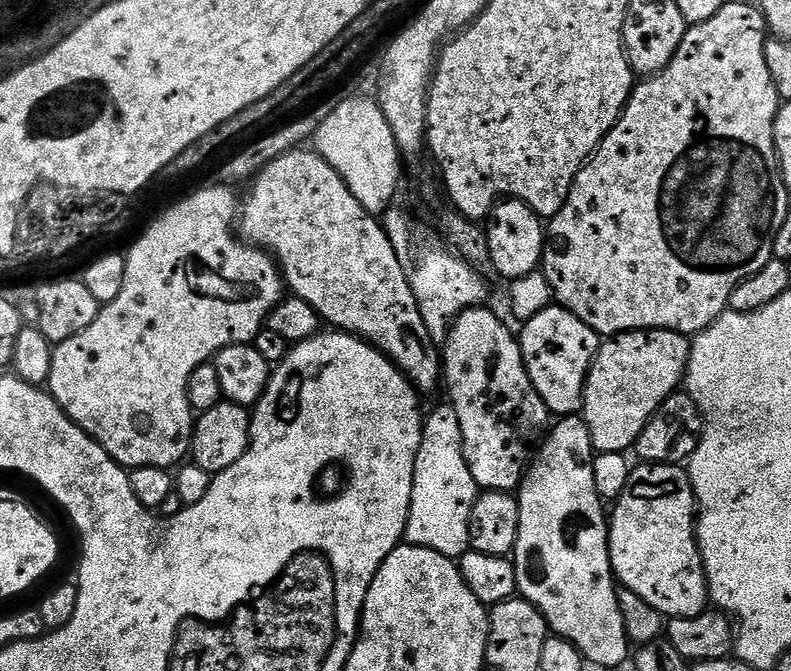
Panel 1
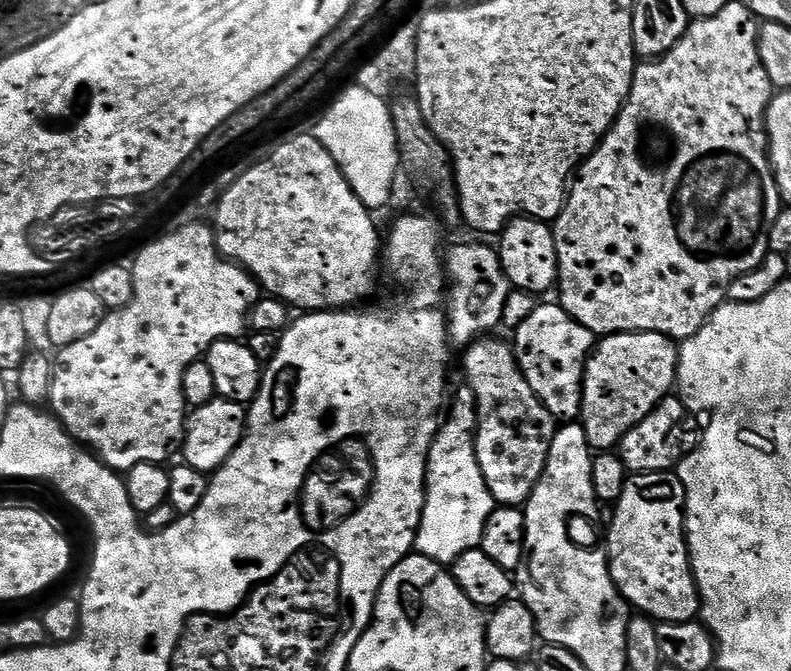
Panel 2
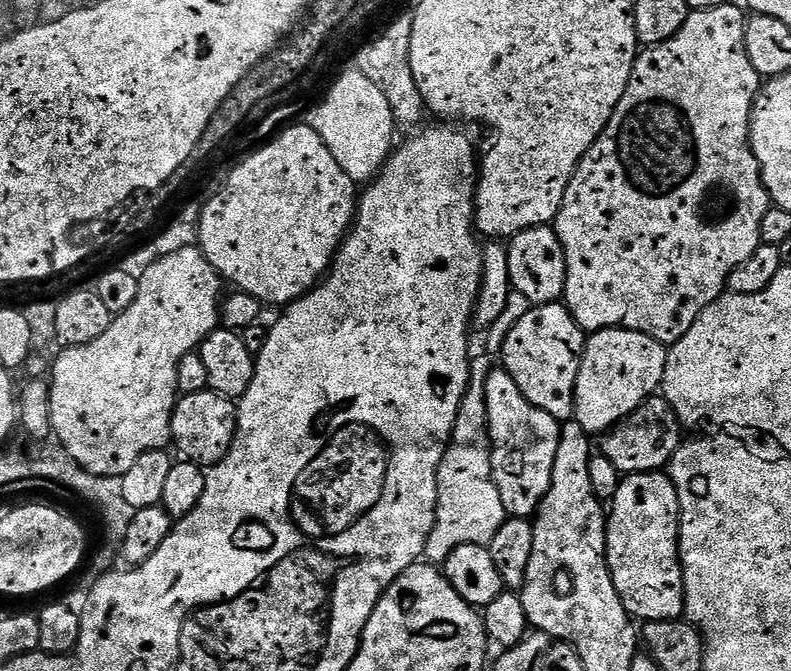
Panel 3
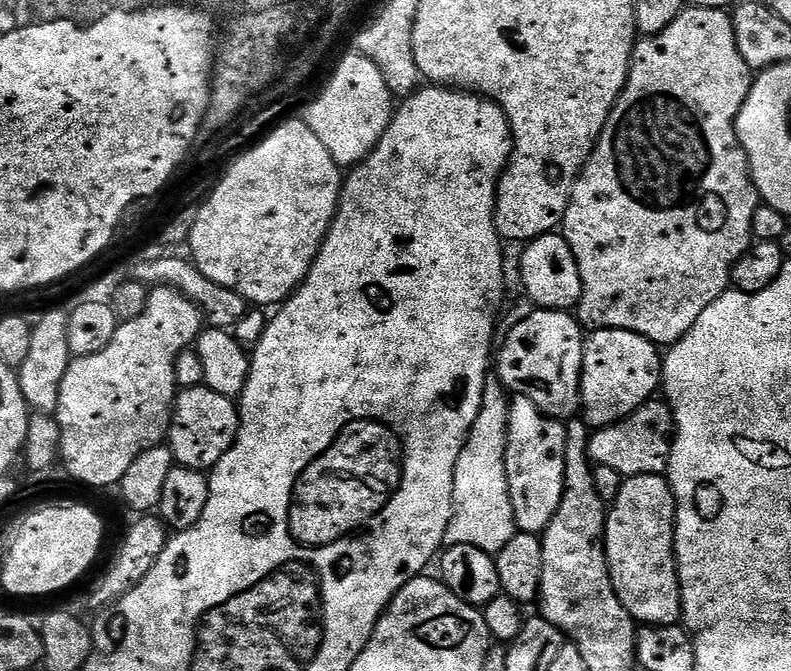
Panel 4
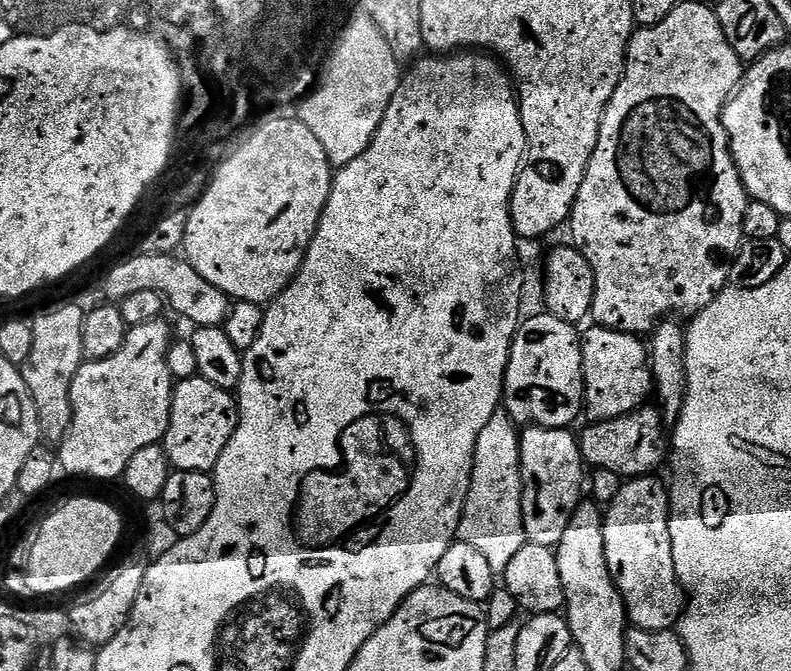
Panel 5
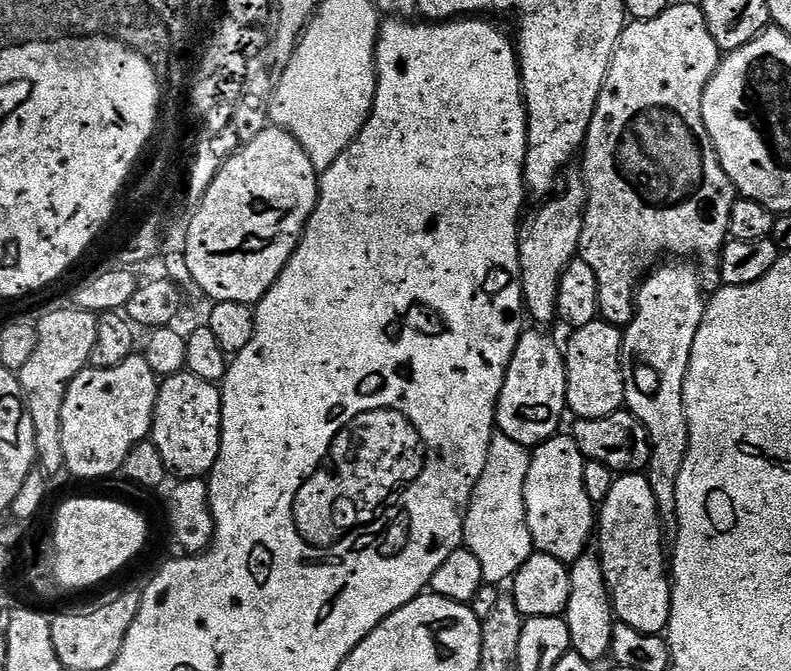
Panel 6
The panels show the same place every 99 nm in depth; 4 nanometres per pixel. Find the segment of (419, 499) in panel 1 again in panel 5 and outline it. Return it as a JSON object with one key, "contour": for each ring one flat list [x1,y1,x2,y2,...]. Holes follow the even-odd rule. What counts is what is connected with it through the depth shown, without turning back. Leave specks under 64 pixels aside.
{"contour":[[497,410,478,434,458,540,479,550,490,562,490,570,497,574,504,573,506,566,514,562,514,554,526,542,520,497,520,432,503,410]]}

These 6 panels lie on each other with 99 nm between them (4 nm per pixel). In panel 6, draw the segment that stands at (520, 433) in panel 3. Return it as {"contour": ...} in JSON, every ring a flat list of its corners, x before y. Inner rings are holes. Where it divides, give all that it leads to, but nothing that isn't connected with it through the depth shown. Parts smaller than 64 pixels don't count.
{"contour":[[557,434,542,442,530,452,530,470,526,474,524,501,526,502,526,518,532,535,532,546,535,551,550,554,550,558,558,558,569,566,575,564,578,557,585,553,588,539,594,536,594,505,586,494,586,486,582,482,582,470,585,466,582,450,578,450,575,440,568,434]]}

